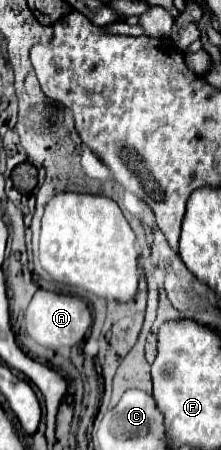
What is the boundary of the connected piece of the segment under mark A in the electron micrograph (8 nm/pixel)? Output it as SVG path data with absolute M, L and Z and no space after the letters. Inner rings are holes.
M37 290L31 304L27 306L25 322L27 322L27 334L35 342L39 342L41 346L47 346L47 348L65 348L67 346L67 348L71 348L83 340L93 318L91 318L91 310L87 308L87 304L81 298L63 296L63 294L55 294L49 290Z

